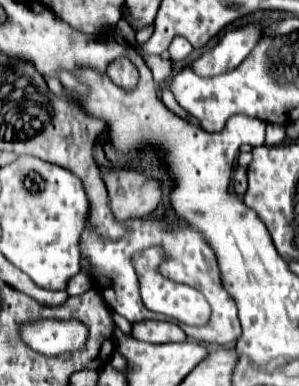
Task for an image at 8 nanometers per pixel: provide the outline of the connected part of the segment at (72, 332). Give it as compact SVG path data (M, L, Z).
M33 320L19 324L21 342L33 352L55 358L85 348L87 326L79 320Z

